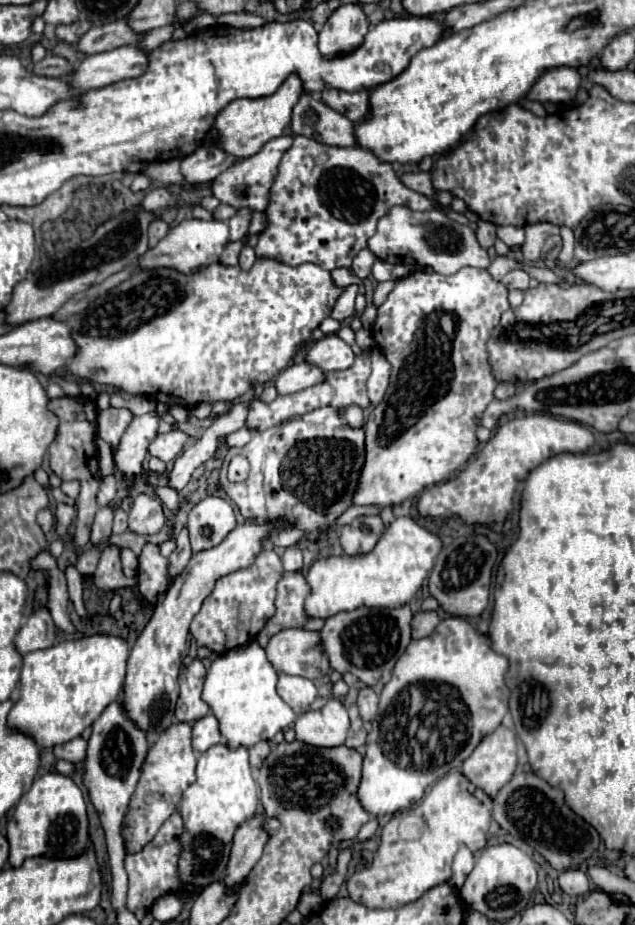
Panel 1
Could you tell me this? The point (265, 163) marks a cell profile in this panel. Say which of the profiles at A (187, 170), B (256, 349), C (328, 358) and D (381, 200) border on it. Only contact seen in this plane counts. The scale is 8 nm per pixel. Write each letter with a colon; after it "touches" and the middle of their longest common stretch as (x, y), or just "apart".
A: touches (224, 170)
B: apart
C: apart
D: touches (276, 173)

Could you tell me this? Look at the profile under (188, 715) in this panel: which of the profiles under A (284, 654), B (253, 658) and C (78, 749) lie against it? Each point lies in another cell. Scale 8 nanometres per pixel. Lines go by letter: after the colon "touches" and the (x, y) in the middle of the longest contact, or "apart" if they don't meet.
A: apart
B: touches (201, 693)
C: apart

